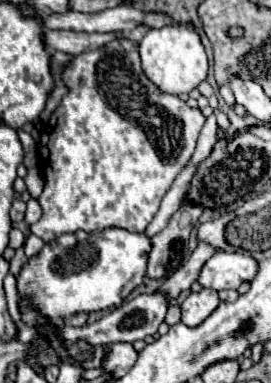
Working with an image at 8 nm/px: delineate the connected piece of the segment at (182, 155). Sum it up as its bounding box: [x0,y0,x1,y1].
[30,37,206,241]

